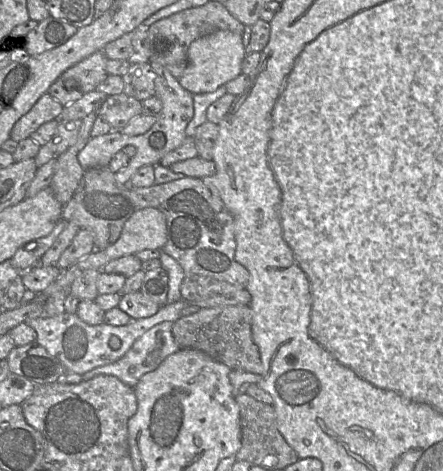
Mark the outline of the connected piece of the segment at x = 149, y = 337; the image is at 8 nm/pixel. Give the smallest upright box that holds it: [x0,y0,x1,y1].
[81,321,181,388]

